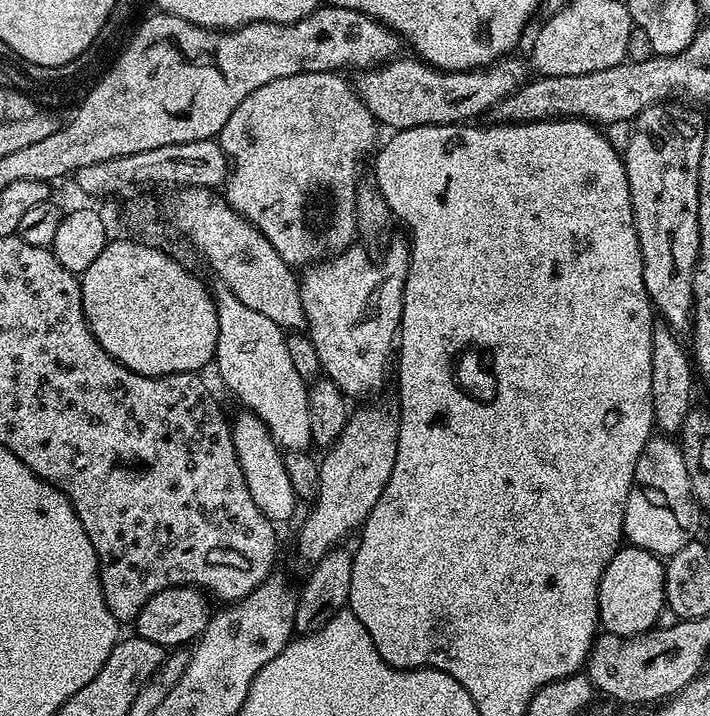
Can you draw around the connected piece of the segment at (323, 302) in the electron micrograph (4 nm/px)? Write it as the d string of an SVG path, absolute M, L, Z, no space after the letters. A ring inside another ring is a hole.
M394 240L391 241L392 252L386 253L377 264L363 247L353 246L305 267L299 277L302 310L306 310L306 334L314 342L314 350L318 350L323 375L334 381L348 398L364 396L371 388L378 387L388 372L388 363L394 360L410 259L409 241Z

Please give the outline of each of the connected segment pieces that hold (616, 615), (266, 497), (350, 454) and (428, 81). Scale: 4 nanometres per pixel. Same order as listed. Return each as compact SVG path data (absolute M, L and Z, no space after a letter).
M621 546L610 558L598 586L600 628L609 636L637 636L656 627L664 602L665 561L650 550Z
M247 410L241 411L241 413L237 420L231 421L232 441L242 466L243 477L246 478L246 486L250 490L250 498L254 498L254 506L258 506L258 510L262 510L262 514L267 520L291 521L298 499L284 465L285 453L277 440L269 434L267 426L258 417Z
M395 399L380 400L351 413L342 434L319 461L320 488L308 517L299 525L298 552L308 562L315 562L335 549L348 535L363 525L374 510L374 502L382 498L394 458L398 454L400 406Z
M397 58L389 60L387 64L381 64L375 68L366 68L359 73L360 76L357 80L354 80L354 87L356 93L362 98L362 102L375 119L384 127L388 127L388 130L399 130L401 128L413 128L414 126L430 126L431 124L459 124L461 122L475 121L482 112L487 113L494 105L498 103L502 98L506 98L512 92L516 91L521 84L525 83L526 75L524 76L524 68L526 72L526 64L520 60L512 60L516 58L505 58L502 60L496 60L494 63L489 64L482 68L471 68L469 72L443 72L441 68L436 68L432 64L425 64L423 60L419 58L411 58L412 60L403 60L403 58Z

